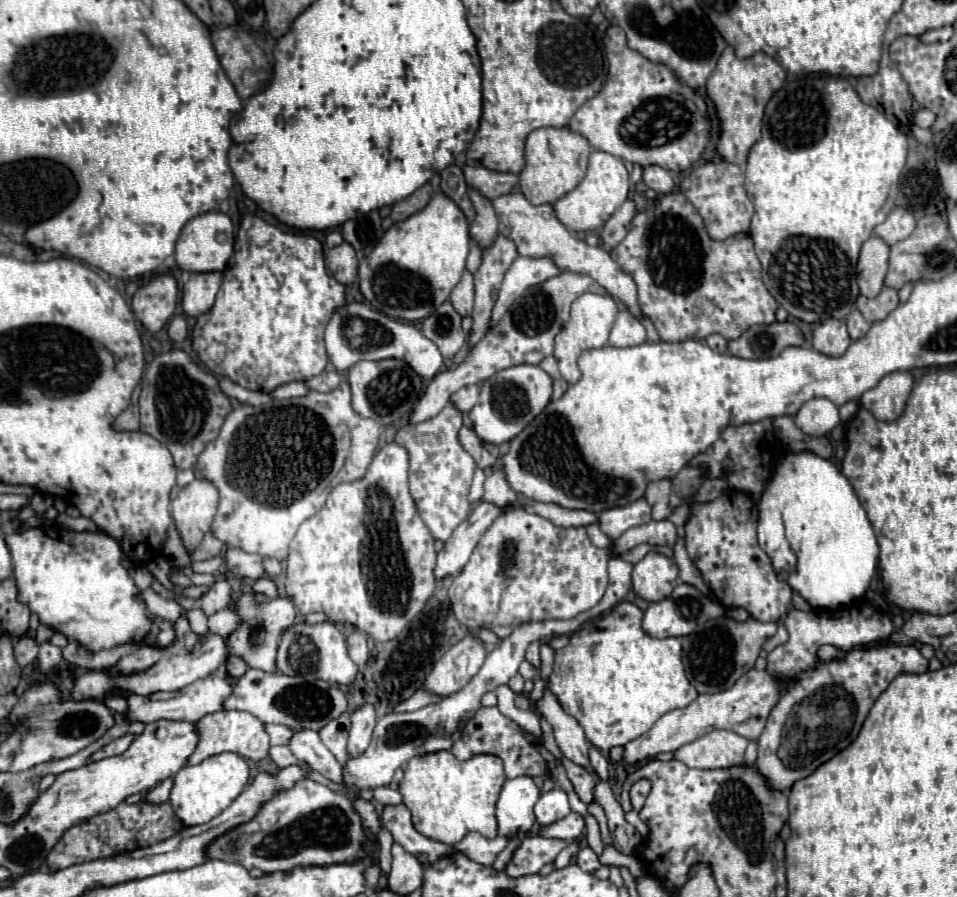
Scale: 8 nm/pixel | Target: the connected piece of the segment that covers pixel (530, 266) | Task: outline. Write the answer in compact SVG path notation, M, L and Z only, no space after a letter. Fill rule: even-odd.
M519 256L513 266L507 270L501 290L499 290L499 298L495 302L493 314L491 314L491 326L497 324L501 320L501 316L505 314L505 310L531 286L541 284L549 278L555 278L557 274L565 272L563 268L559 268L551 258L527 258L527 256Z

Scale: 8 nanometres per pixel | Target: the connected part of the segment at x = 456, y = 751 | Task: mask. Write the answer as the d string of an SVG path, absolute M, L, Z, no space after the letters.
M497 706L493 708L479 708L479 712L475 714L473 720L469 720L461 732L463 738L459 738L451 752L455 758L459 760L469 760L471 756L477 754L491 754L491 756L499 756L503 760L505 766L505 776L507 778L517 778L517 776L547 776L547 762L545 758L539 754L539 750L531 744L531 740L523 734L523 730L509 718L505 718Z

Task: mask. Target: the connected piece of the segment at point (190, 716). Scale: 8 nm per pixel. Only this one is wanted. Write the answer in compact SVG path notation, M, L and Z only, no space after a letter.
M209 676L203 680L197 680L189 686L185 686L183 690L177 692L157 692L151 696L135 696L135 694L123 694L123 692L115 692L121 696L127 696L129 702L129 720L141 720L143 724L155 722L155 720L187 720L187 722L199 722L203 716L213 714L213 712L221 712L225 710L225 702L229 698L229 694L233 694L233 684L225 678L225 676Z

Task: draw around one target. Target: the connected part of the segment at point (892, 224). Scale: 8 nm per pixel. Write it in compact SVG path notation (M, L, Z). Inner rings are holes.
M895 208L885 222L881 222L873 234L877 234L885 244L893 246L901 240L905 240L915 228L915 218L905 208Z

